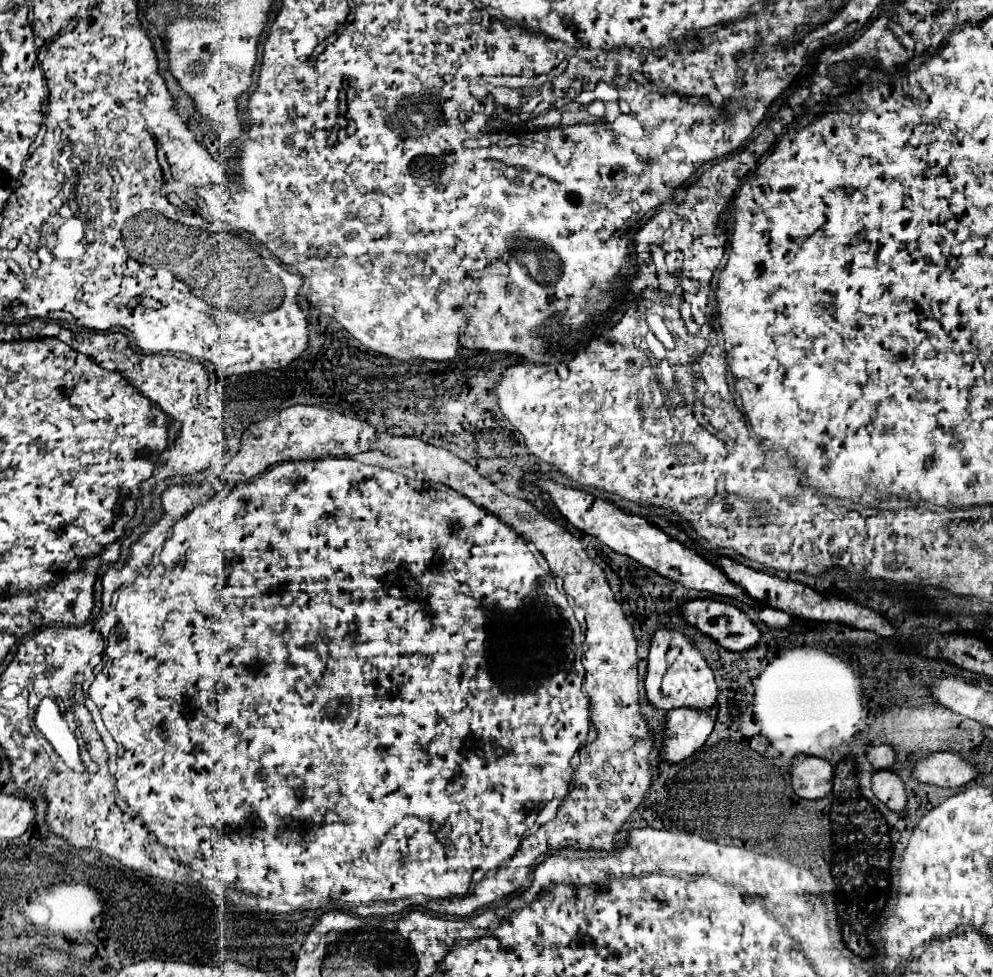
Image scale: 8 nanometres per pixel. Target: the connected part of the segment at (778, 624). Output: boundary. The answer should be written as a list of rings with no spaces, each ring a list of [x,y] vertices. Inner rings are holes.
[[[763,608],[761,614],[759,614],[759,618],[761,618],[765,624],[773,626],[773,628],[783,628],[783,626],[787,626],[787,624],[791,622],[791,616],[787,616],[787,614],[781,612],[781,610],[773,610],[773,608]]]

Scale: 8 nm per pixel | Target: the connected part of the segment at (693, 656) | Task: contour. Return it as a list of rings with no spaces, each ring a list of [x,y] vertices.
[[[659,628],[655,630],[651,638],[651,650],[649,650],[649,670],[645,678],[645,690],[647,698],[653,706],[661,710],[691,706],[691,708],[711,708],[717,698],[717,684],[713,678],[713,672],[703,660],[703,654],[693,644],[691,638],[687,638],[681,632],[675,632],[673,628]]]

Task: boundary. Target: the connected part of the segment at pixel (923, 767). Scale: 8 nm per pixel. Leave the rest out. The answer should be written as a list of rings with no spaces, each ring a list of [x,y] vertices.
[[[935,752],[915,766],[913,778],[941,788],[961,788],[977,778],[977,774],[977,768],[955,752]]]

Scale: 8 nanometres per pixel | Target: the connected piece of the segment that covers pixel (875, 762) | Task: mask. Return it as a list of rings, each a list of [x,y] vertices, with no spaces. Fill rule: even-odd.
[[[885,744],[869,746],[867,748],[867,758],[869,758],[869,762],[875,770],[889,770],[897,760],[897,752],[893,752],[893,748],[885,746]]]

